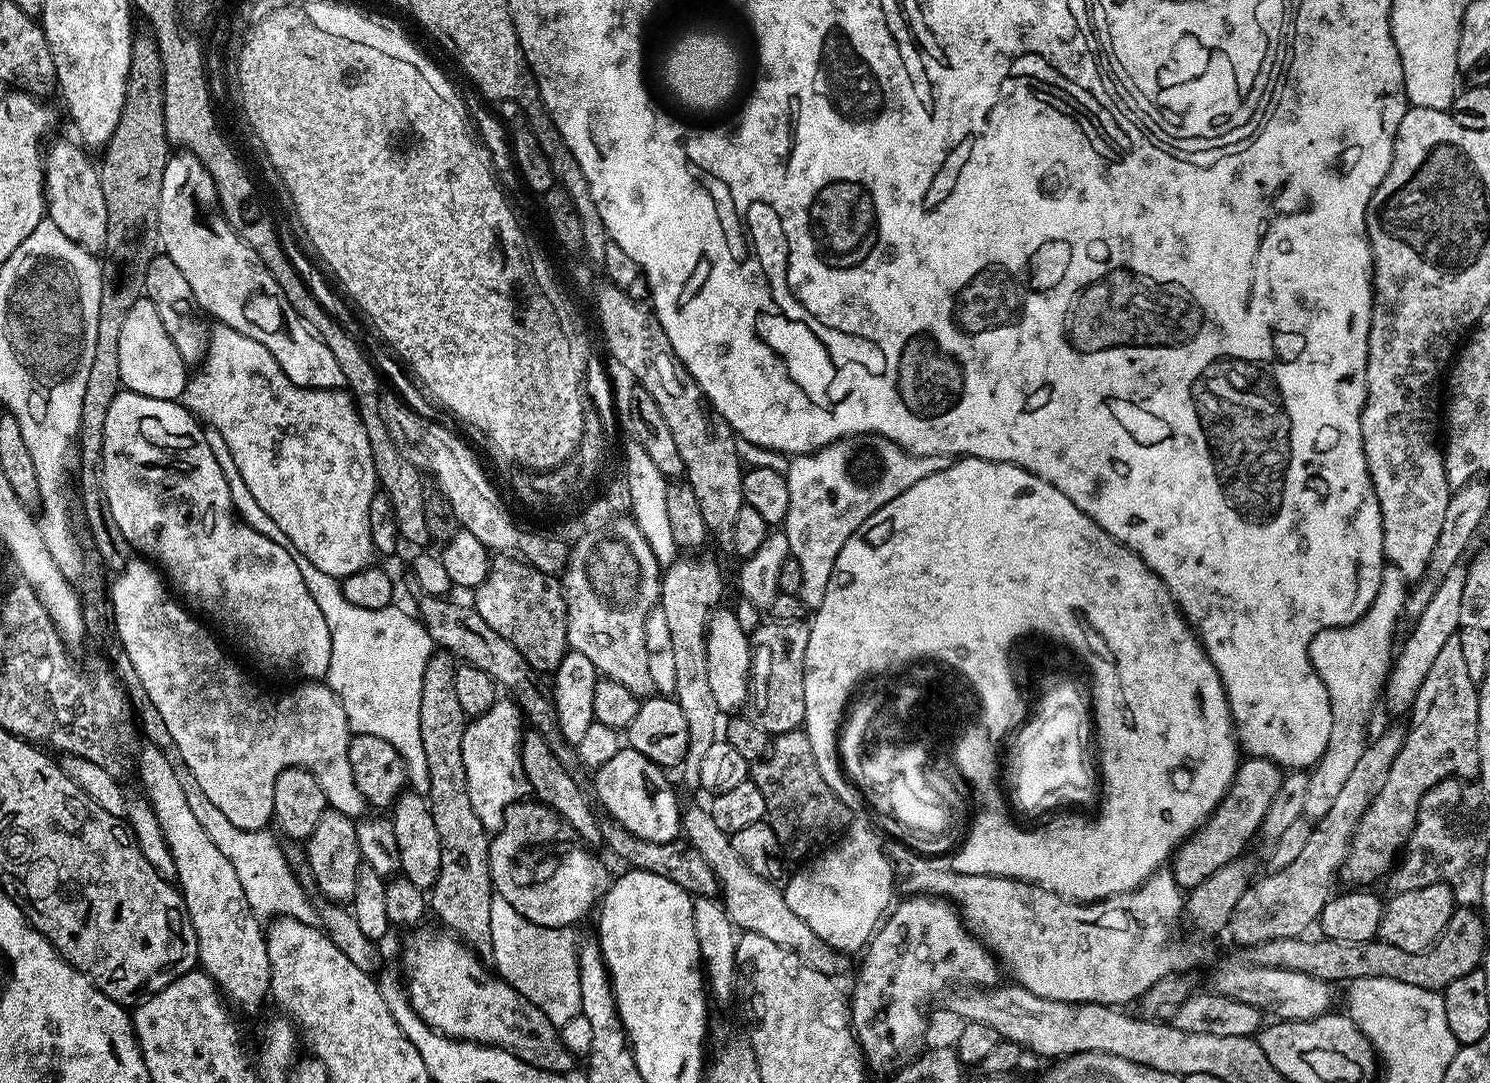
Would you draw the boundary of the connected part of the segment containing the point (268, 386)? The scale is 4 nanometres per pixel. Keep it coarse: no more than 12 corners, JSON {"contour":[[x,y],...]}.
{"contour":[[228,324],[182,403],[291,551],[373,563],[370,438]]}

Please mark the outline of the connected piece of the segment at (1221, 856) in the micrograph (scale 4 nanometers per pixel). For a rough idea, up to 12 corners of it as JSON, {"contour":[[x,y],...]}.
{"contour":[[1260,756],[1172,854],[1181,890],[1245,855],[1285,773]]}

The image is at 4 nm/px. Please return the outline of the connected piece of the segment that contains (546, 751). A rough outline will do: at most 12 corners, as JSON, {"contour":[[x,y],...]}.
{"contour":[[525,731],[524,778],[585,845],[601,843],[600,820],[546,738]]}

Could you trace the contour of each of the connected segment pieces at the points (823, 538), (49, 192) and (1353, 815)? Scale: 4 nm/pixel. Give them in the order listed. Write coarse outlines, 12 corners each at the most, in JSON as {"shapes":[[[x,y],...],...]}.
{"shapes":[[[885,436],[786,469],[782,531],[815,610],[846,538],[943,468]],[[79,143],[47,145],[47,219],[103,253],[106,198]],[[1403,727],[1375,737],[1290,866],[1248,885],[1238,943],[1303,937],[1333,895]]]}

